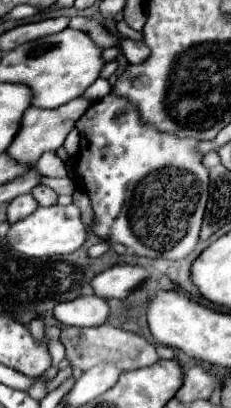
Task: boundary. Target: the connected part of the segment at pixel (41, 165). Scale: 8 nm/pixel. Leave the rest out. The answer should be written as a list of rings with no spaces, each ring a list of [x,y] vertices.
[[[47,152],[43,154],[35,168],[43,175],[49,178],[63,178],[67,176],[67,168],[65,164],[59,160],[59,156],[55,152]]]

